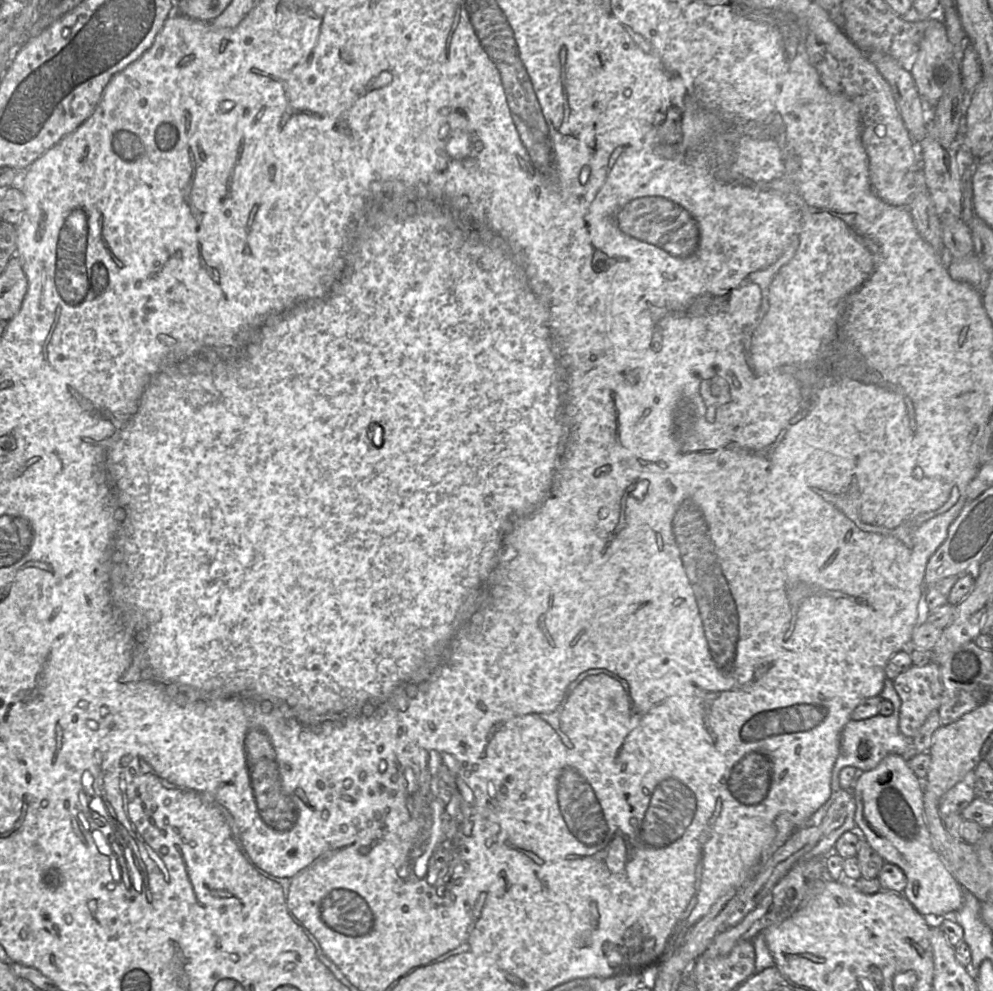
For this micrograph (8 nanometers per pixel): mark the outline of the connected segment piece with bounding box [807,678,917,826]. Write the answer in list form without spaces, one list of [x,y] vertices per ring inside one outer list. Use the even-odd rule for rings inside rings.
[[[886,678],[884,687],[879,694],[882,699],[888,700],[893,704],[893,713],[890,716],[882,716],[880,714],[868,719],[859,721],[850,720],[841,733],[840,754],[834,764],[831,778],[831,796],[809,819],[807,825],[815,826],[821,823],[829,808],[837,799],[842,790],[839,783],[839,773],[845,766],[854,766],[863,772],[875,769],[879,763],[889,754],[898,754],[906,758],[915,755],[913,752],[913,739],[909,739],[903,735],[899,729],[899,716],[901,708],[901,699],[893,687],[893,681]],[[860,744],[866,744],[867,757],[859,757],[858,747]]]

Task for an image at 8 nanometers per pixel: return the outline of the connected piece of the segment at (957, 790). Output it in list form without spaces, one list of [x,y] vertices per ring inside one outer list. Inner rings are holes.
[[[969,771],[965,777],[949,789],[939,802],[940,814],[944,820],[950,814],[960,814],[975,799],[975,772]]]

